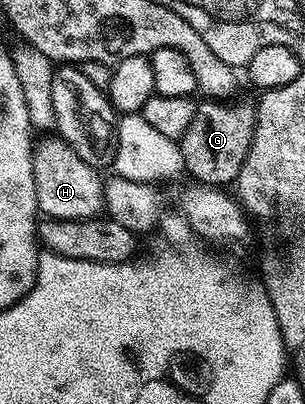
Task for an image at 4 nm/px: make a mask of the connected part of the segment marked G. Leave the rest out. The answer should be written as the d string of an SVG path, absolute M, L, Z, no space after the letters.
M204 101L197 106L194 121L186 128L186 133L178 140L184 170L190 176L212 189L235 184L242 165L248 156L252 144L252 134L256 128L255 106L240 103L237 107L228 107L224 101Z

